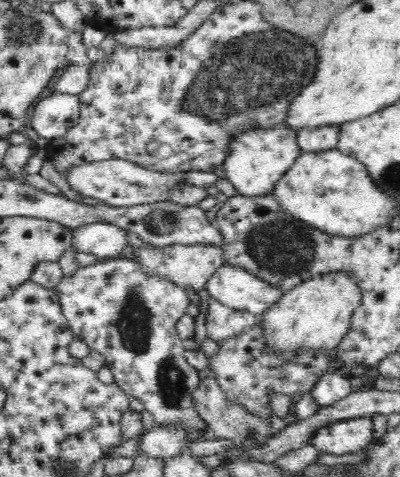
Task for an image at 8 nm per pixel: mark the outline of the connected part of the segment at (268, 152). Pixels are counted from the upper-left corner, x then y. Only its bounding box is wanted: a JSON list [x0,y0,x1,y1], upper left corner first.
[222,120,301,195]

